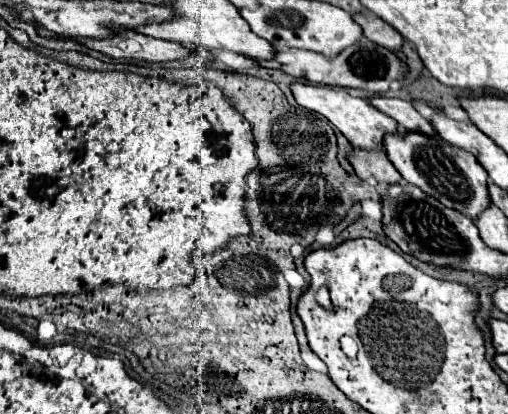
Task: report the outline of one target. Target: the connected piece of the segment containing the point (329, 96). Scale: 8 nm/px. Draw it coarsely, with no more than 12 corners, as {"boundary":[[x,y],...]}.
{"boundary":[[291,82],[353,148],[381,150],[395,120],[347,90]]}

